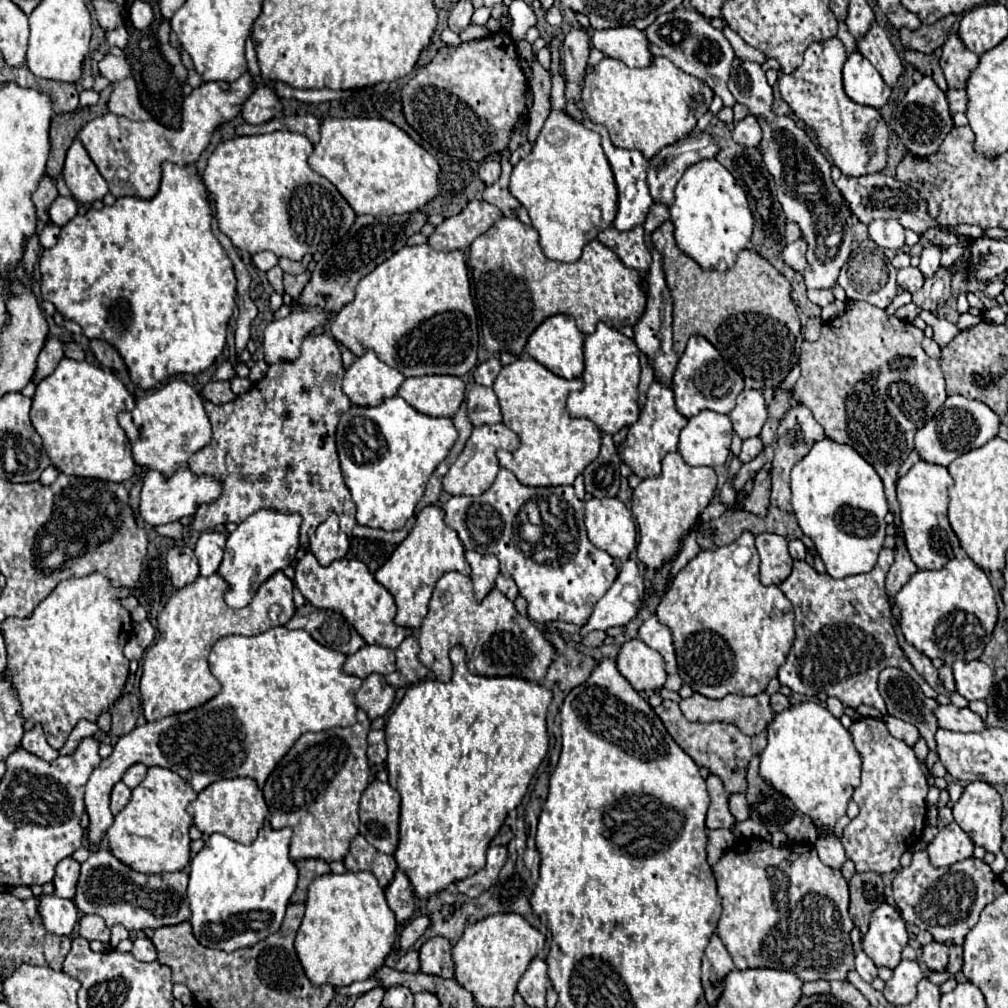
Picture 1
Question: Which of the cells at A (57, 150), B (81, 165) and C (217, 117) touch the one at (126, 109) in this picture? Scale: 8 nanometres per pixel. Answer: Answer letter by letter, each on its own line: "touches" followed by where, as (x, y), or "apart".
A: touches (109, 97)
B: apart
C: touches (127, 117)

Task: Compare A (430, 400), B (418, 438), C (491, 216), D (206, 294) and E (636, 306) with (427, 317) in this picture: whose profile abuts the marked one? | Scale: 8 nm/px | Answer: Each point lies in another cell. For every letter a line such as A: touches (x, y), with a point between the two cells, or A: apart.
A: touches (436, 374)
B: apart
C: touches (443, 250)
D: apart
E: touches (475, 310)

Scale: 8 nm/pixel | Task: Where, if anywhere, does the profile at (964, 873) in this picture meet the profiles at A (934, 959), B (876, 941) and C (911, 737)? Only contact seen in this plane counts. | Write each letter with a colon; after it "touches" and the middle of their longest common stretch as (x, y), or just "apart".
A: touches (941, 943)
B: touches (901, 914)
C: apart

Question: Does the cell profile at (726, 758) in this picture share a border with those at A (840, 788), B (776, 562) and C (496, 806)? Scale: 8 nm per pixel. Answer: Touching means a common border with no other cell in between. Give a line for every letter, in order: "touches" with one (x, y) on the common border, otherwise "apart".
A: touches (766, 743)
B: apart
C: apart

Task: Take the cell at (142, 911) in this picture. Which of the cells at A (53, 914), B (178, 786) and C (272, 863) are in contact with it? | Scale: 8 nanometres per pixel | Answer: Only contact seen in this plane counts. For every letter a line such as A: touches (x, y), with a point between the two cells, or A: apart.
A: touches (76, 906)
B: touches (140, 871)
C: touches (186, 897)

